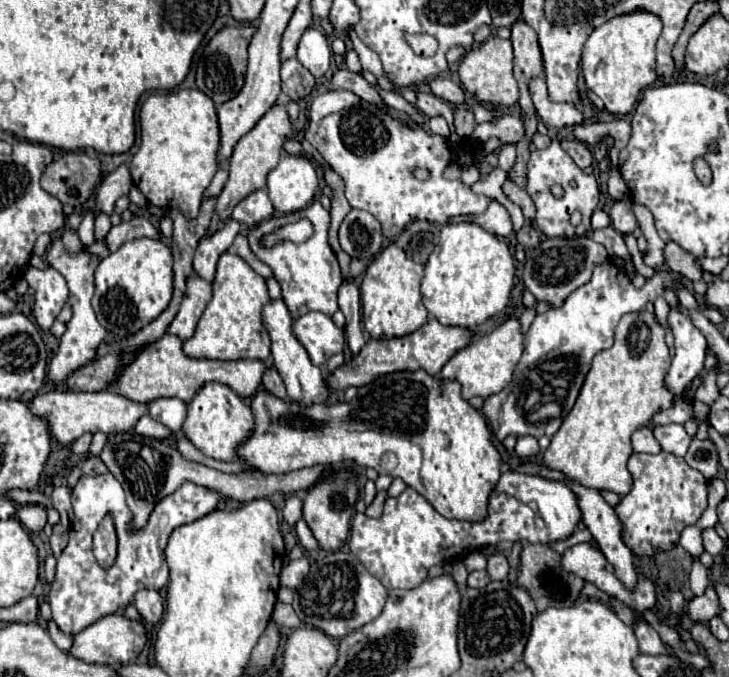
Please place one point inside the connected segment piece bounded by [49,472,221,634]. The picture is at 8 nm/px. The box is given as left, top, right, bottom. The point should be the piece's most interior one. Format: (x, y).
(82, 592)

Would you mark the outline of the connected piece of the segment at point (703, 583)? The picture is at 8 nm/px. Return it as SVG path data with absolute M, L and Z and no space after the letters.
M694 562L689 575L690 588L695 596L703 594L704 590L711 585L707 570L700 562Z

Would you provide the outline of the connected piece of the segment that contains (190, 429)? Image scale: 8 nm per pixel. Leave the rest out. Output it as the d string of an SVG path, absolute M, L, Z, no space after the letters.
M203 384L195 398L187 404L187 418L183 422L183 434L205 454L215 460L237 460L235 448L253 430L251 408L225 384Z

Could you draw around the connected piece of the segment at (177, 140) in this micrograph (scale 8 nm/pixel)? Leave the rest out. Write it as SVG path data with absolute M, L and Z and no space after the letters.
M197 88L175 90L169 94L151 94L141 106L139 126L141 126L141 144L129 164L133 184L141 188L141 192L145 194L151 206L179 208L187 218L197 216L203 190L209 186L211 178L219 170L215 162L215 154L219 148L219 124L217 124L213 100Z

